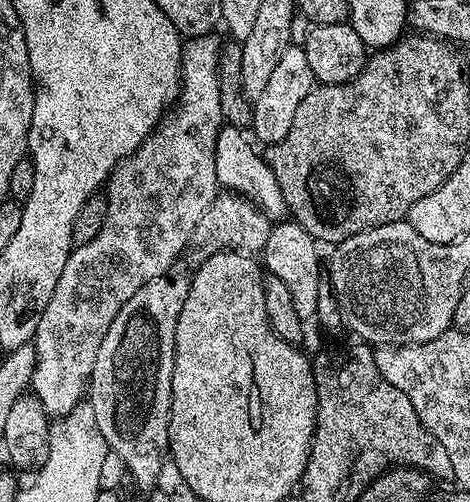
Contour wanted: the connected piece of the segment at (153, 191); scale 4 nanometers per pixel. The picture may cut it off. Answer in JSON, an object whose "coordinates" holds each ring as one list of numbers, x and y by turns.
{"coordinates":[[206,33,190,38,184,44,179,95,175,104,166,110,163,120,145,139,145,143,141,143,133,155,116,163,105,186,105,224,101,231,97,231,97,239,72,248,65,263,65,271,61,271,61,279,57,279,53,299,49,299,49,307,45,307,33,338,35,370,31,389,35,397,41,399,41,407,47,412,48,418,64,417,84,400,93,363,97,363,97,350,101,348,101,339,105,339,105,331,109,331,109,323,117,319,117,311,121,311,121,307,125,307,125,303,129,303,129,299,133,299,133,295,137,295,137,291,141,291,149,279,166,277,172,272,174,265,171,264,184,256,191,242,197,219,209,211,209,203,213,203,213,199,221,192,215,152,219,130,225,122,221,111,219,82,221,41,217,38,215,33]]}

